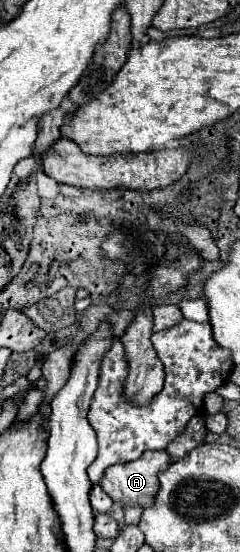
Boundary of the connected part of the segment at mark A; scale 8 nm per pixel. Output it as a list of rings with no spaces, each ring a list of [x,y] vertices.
[[[167,450],[143,452],[143,456],[139,460],[131,460],[131,462],[125,462],[125,464],[113,464],[109,470],[105,470],[99,486],[123,510],[129,504],[139,504],[141,508],[151,508],[155,504],[155,498],[157,498],[157,492],[159,492],[159,486],[161,486],[159,474],[165,472],[169,466],[171,466],[171,458],[169,458]]]

